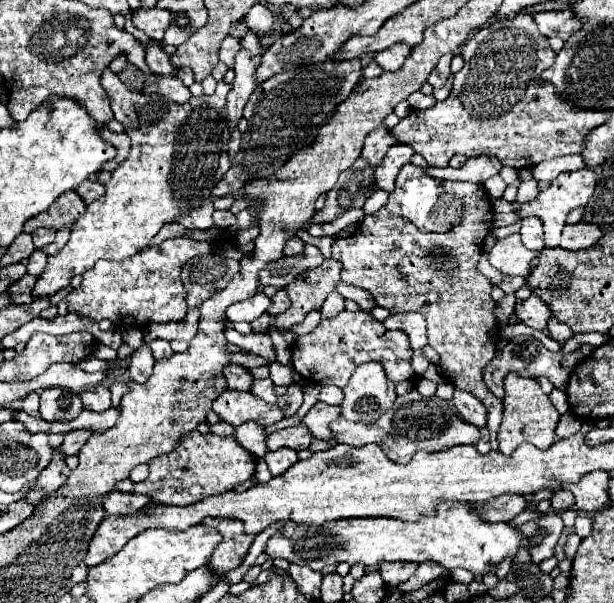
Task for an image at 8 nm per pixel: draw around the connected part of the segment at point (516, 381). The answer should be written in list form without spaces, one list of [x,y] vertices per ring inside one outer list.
[[[515,372],[505,376],[503,380],[505,386],[505,398],[503,398],[503,420],[499,426],[499,450],[509,456],[519,444],[531,442],[533,446],[545,450],[555,444],[555,428],[559,422],[559,412],[551,404],[549,396],[541,390],[539,382],[533,378],[523,378],[517,376]]]

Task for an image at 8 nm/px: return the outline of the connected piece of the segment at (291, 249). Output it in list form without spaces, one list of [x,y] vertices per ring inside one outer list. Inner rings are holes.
[[[291,236],[287,242],[285,242],[283,254],[284,256],[296,256],[299,252],[303,252],[305,248],[305,242],[299,240],[297,236]]]

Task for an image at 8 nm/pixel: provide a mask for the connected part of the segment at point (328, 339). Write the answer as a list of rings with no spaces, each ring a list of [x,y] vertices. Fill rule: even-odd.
[[[343,310],[333,318],[321,318],[319,326],[301,336],[293,344],[293,368],[311,382],[317,384],[333,384],[343,388],[353,376],[355,368],[365,362],[379,362],[385,370],[385,376],[391,382],[417,382],[417,374],[411,368],[411,346],[407,334],[401,330],[385,330],[381,322],[377,322],[369,312],[349,312]]]

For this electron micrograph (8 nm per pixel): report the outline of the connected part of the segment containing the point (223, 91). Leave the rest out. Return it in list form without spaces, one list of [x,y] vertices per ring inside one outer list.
[[[109,68],[103,72],[101,84],[109,94],[115,120],[127,128],[131,152],[105,184],[101,200],[89,204],[85,216],[75,222],[69,242],[59,254],[49,256],[47,268],[33,288],[35,298],[53,296],[75,274],[87,272],[101,258],[123,260],[137,254],[165,222],[191,212],[209,198],[211,188],[231,166],[231,132],[225,120],[225,98],[231,84],[219,82],[213,96],[191,96],[185,104],[169,102],[161,94],[141,96],[139,92],[131,92]]]

